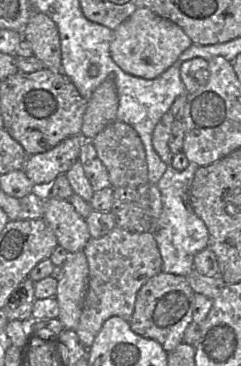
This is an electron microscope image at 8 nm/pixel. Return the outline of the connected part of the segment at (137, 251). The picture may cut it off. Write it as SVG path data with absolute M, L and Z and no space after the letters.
M116 226L101 238L91 237L82 251L87 257L89 273L75 332L82 345L89 349L106 320L120 317L129 321L140 288L162 272L162 258L153 232L129 232Z

